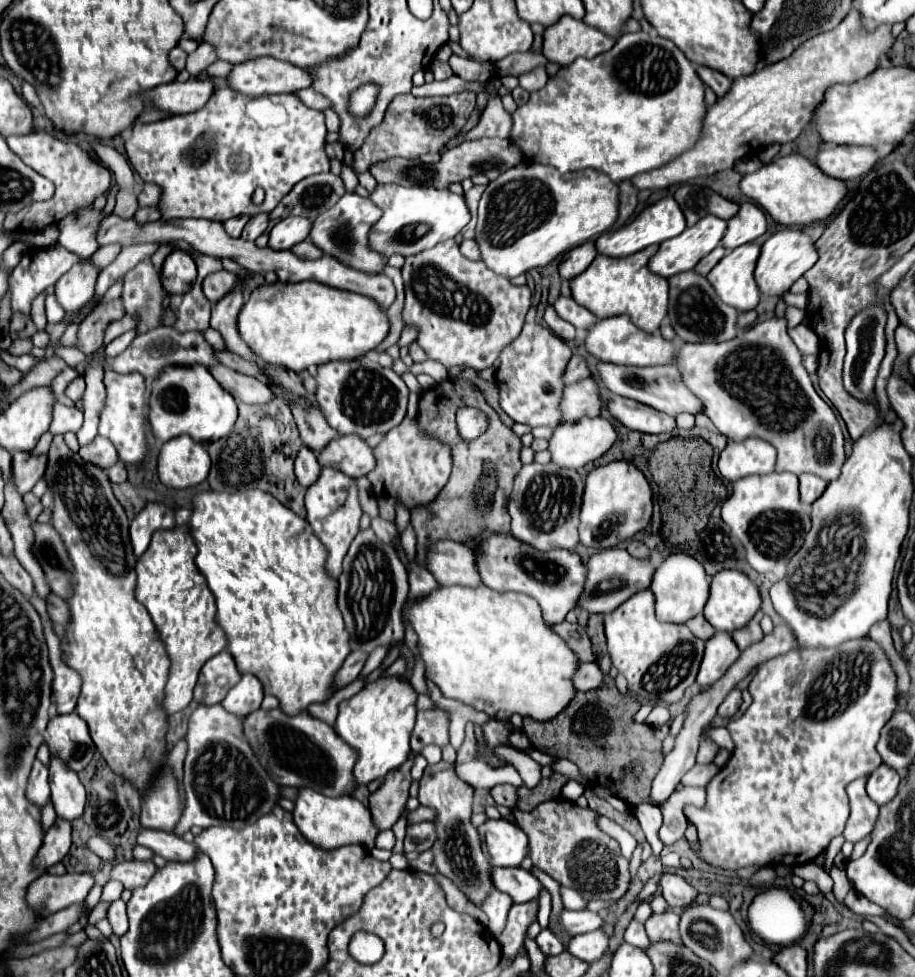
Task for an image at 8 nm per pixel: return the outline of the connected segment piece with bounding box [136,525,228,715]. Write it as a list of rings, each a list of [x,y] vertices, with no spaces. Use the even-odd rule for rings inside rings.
[[[176,525],[172,529],[160,529],[160,533],[154,533],[152,545],[136,565],[136,599],[148,609],[172,661],[164,699],[164,709],[168,715],[182,711],[192,701],[192,689],[198,681],[202,665],[228,645],[224,631],[216,625],[214,595],[194,563],[196,553],[198,549],[188,527]]]

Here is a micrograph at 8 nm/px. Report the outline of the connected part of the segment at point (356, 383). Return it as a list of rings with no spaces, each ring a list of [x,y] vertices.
[[[370,357],[348,359],[348,361],[328,361],[318,365],[316,379],[316,401],[332,429],[340,435],[358,435],[362,439],[374,433],[388,433],[406,415],[408,387],[400,375],[392,369],[378,365]]]

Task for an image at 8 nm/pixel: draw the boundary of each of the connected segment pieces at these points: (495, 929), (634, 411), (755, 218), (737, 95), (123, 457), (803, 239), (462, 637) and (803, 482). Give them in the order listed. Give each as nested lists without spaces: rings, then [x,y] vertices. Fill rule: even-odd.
[[[490,891],[488,897],[482,901],[480,909],[486,913],[488,917],[488,929],[492,931],[494,937],[498,937],[504,931],[506,925],[506,915],[510,911],[512,899],[500,891]]]
[[[620,395],[610,399],[608,409],[622,425],[640,433],[672,433],[676,429],[674,417]]]
[[[742,203],[736,217],[728,221],[728,229],[720,241],[726,251],[734,251],[736,247],[756,241],[766,231],[766,217],[762,209],[752,203]]]
[[[852,9],[836,29],[808,39],[790,57],[732,81],[728,95],[708,107],[700,141],[672,163],[636,175],[632,183],[638,189],[664,189],[694,177],[730,169],[734,159],[742,157],[748,147],[758,149],[770,143],[784,145],[798,139],[824,101],[826,89],[836,83],[854,83],[870,75],[878,67],[880,57],[892,49],[894,41],[896,37],[892,35],[890,25],[864,33],[864,29],[860,29],[860,13]]]
[[[109,368],[104,372],[106,401],[100,411],[98,435],[112,441],[118,451],[120,461],[124,463],[140,463],[146,457],[146,415],[148,415],[148,393],[144,385],[144,377],[140,373],[119,374]]]
[[[782,229],[780,233],[774,233],[764,245],[762,253],[754,271],[754,279],[758,283],[758,289],[762,295],[774,295],[780,297],[786,293],[796,279],[800,279],[814,263],[818,261],[818,253],[814,249],[814,241],[796,229]]]
[[[480,585],[476,589],[472,589],[472,587],[440,587],[438,591],[434,591],[426,599],[406,605],[404,611],[406,611],[406,619],[412,623],[414,631],[418,633],[418,649],[420,649],[420,655],[422,655],[422,659],[426,663],[426,671],[430,673],[432,681],[440,687],[444,697],[458,699],[458,701],[462,701],[466,705],[472,705],[476,711],[482,711],[482,713],[490,715],[492,719],[510,719],[514,713],[518,713],[522,717],[532,717],[534,721],[550,721],[576,695],[576,687],[572,685],[572,677],[574,677],[574,673],[576,673],[576,669],[580,665],[580,659],[576,657],[576,653],[572,653],[572,649],[568,649],[568,643],[558,633],[552,631],[552,627],[544,625],[544,619],[542,619],[538,603],[534,599],[530,599],[528,595],[498,593],[498,591],[492,591],[486,585]]]
[[[804,473],[800,475],[800,501],[804,505],[812,505],[826,489],[828,483],[824,483],[820,477],[816,475],[810,475],[810,473]]]

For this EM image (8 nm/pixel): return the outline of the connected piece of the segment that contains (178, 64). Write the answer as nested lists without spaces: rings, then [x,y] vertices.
[[[174,47],[172,53],[170,53],[170,63],[172,63],[178,71],[182,71],[182,69],[186,67],[186,57],[188,57],[186,51],[182,51],[180,47]]]

